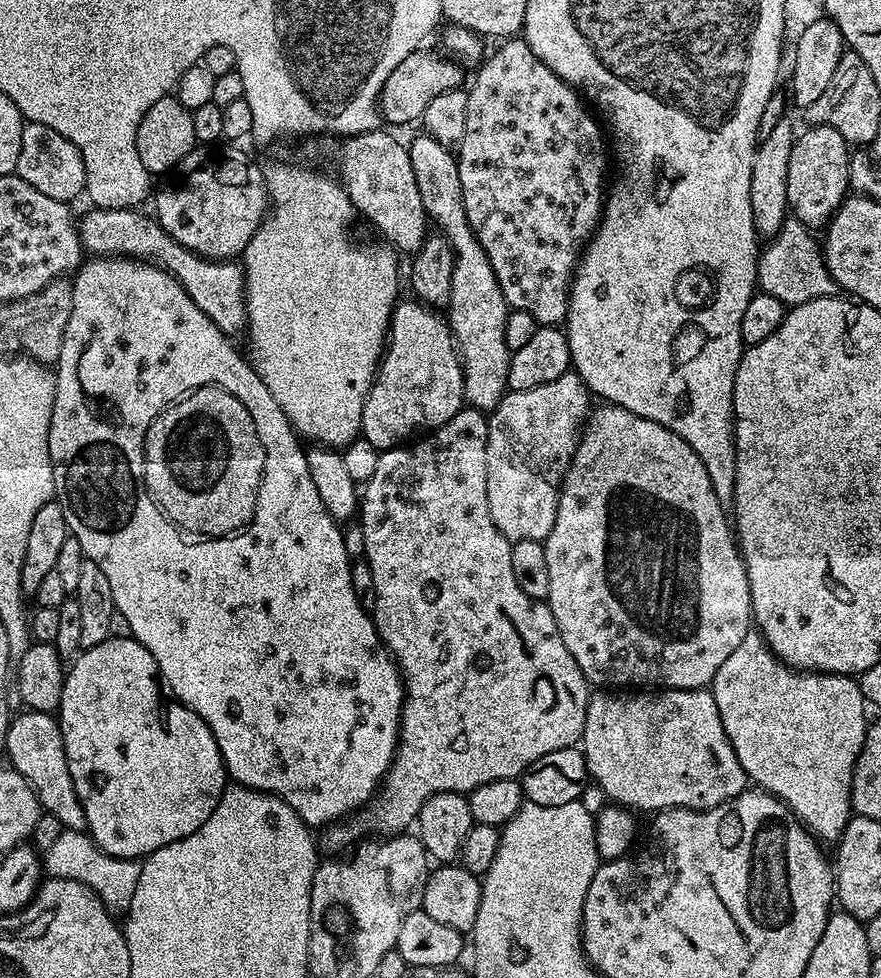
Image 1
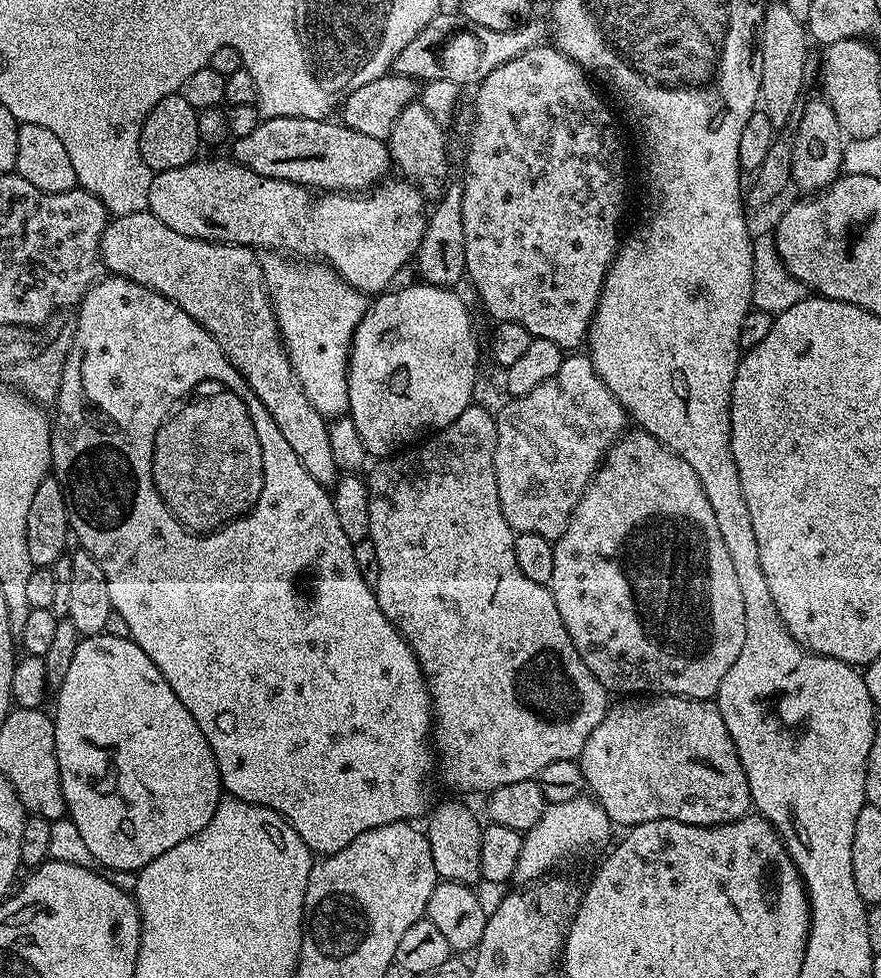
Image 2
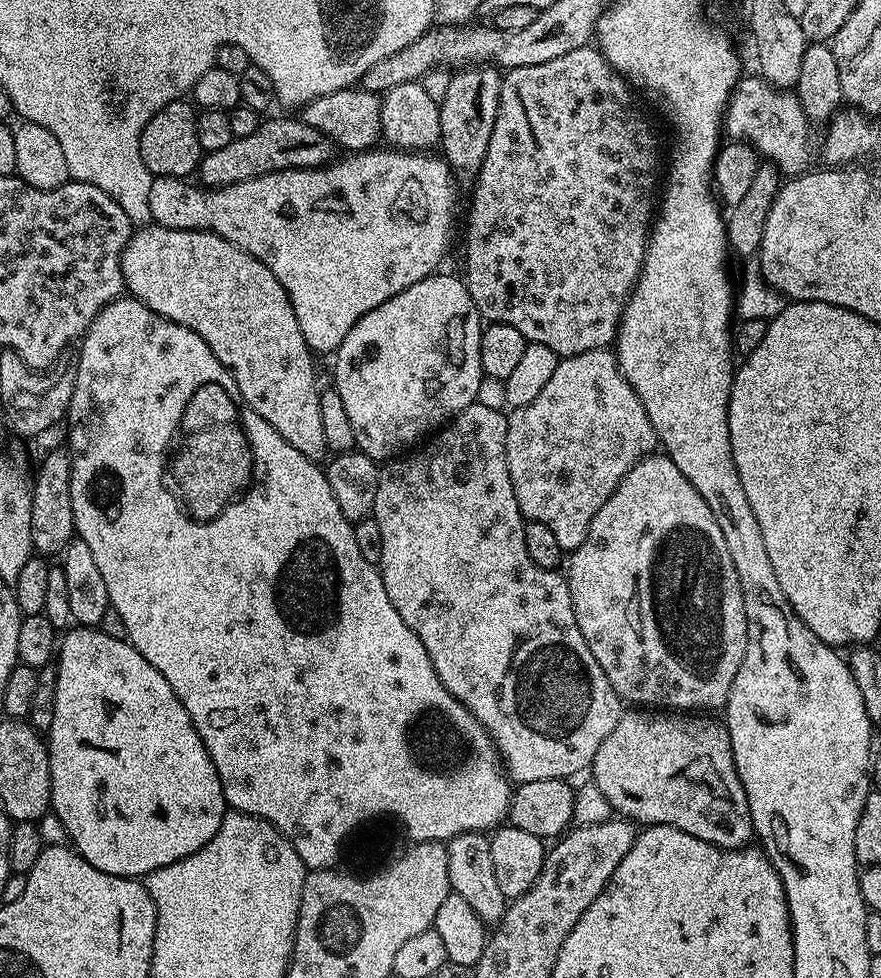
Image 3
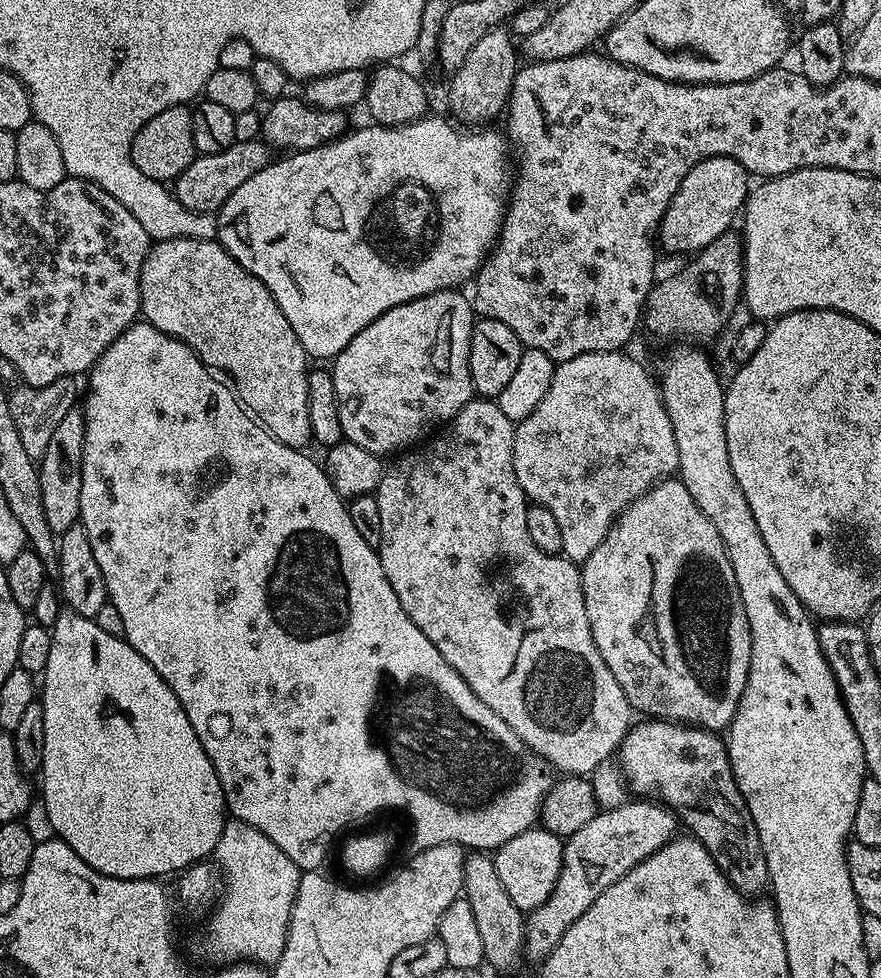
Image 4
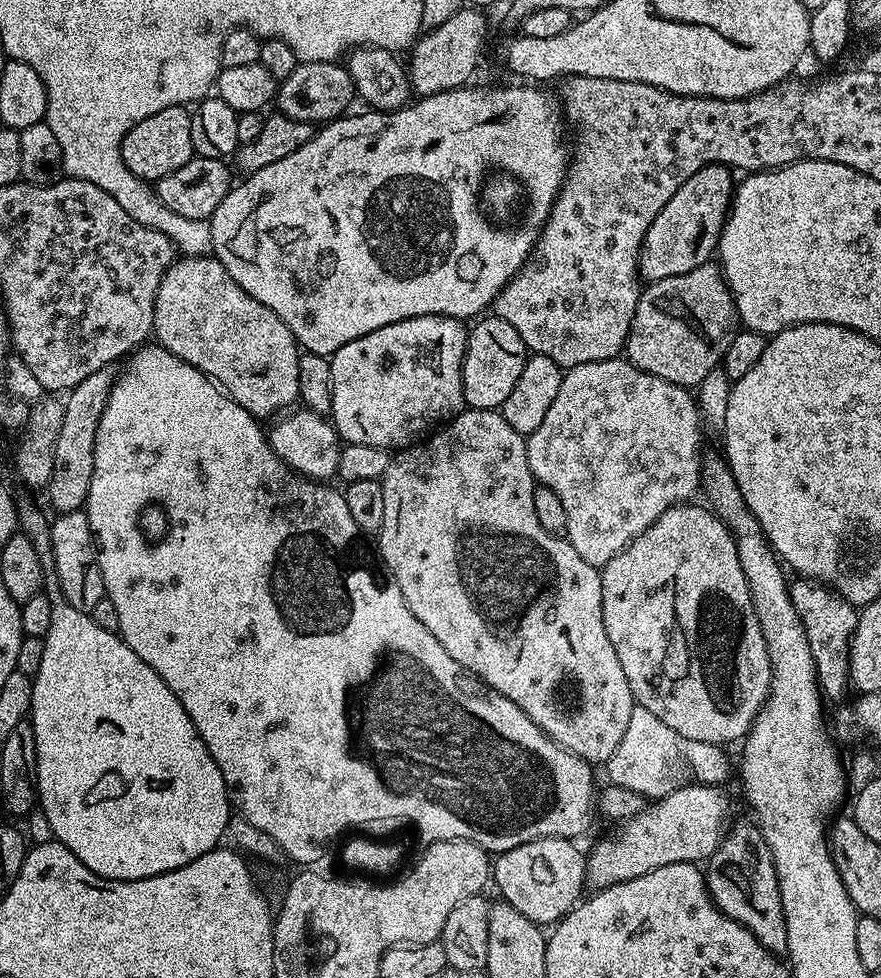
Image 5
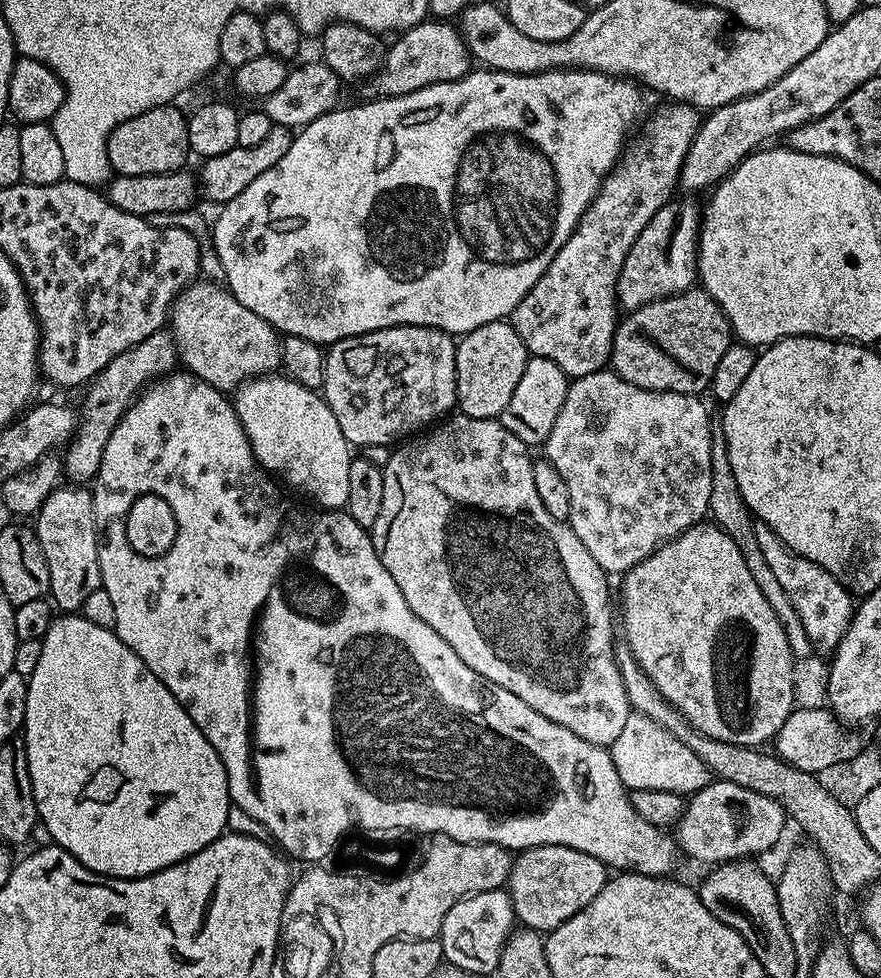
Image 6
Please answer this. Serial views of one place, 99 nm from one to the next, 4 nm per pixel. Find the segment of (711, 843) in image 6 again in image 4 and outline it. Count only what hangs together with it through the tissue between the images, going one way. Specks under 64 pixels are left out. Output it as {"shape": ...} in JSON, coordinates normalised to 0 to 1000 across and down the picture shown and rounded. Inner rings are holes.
{"shape":[[[713,816],[709,817],[706,824],[678,829],[677,834],[670,836],[670,840],[665,840],[665,845],[661,845],[661,849],[644,856],[640,859],[638,890],[633,894],[633,902],[629,906],[624,918],[620,918],[620,922],[615,922],[615,926],[598,934],[595,943],[595,971],[598,981],[616,984],[629,971],[629,967],[633,967],[638,955],[642,955],[642,951],[647,951],[647,947],[652,947],[652,943],[656,943],[656,939],[661,939],[661,935],[665,935],[665,930],[670,930],[670,926],[674,926],[674,918],[679,918],[679,914],[692,910],[692,906],[697,906],[697,902],[701,902],[701,898],[715,894],[715,890],[720,890],[720,885],[724,885],[724,881],[738,877],[738,873],[751,869],[751,865],[756,865],[765,858],[768,854],[767,843],[770,847],[770,834],[764,827],[739,816]]]}

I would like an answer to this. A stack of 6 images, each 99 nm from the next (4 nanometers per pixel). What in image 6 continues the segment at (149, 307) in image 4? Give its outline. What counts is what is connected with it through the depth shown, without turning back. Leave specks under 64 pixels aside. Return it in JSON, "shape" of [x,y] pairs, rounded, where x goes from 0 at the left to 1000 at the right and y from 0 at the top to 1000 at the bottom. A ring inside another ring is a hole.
{"shape":[[[219,288],[201,303],[193,320],[193,338],[203,369],[219,384],[259,403],[292,384],[312,381],[319,375],[319,345],[312,335],[279,317],[258,293],[240,288]]]}

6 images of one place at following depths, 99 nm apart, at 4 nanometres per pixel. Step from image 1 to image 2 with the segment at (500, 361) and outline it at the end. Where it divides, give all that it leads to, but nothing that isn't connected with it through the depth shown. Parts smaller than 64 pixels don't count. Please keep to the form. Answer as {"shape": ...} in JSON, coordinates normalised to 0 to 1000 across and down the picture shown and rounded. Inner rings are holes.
{"shape":[[[476,104],[462,106],[447,124],[447,133],[439,141],[440,155],[445,158],[448,171],[455,172],[457,179],[477,193],[484,202],[503,200],[511,187],[509,181],[509,147],[504,144],[505,128],[498,127]]]}

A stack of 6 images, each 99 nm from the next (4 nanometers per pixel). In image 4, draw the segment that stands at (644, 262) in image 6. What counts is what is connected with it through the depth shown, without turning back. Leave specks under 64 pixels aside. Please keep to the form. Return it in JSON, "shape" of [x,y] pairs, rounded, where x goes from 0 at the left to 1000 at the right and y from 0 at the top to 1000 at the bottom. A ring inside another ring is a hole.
{"shape":[[[807,160],[790,167],[771,188],[756,219],[749,225],[748,253],[758,258],[790,260],[830,234],[849,203],[849,184],[851,177],[832,160]]]}

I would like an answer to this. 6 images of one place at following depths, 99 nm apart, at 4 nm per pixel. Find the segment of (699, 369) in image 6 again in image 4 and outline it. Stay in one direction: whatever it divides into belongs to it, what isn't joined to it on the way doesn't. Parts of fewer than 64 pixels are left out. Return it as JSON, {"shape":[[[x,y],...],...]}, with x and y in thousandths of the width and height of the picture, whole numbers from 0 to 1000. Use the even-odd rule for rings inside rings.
{"shape":[[[826,234],[796,254],[778,274],[754,287],[741,289],[740,300],[729,320],[730,338],[749,348],[784,350],[795,354],[816,343],[832,317],[838,314],[844,296],[844,246],[834,234]]]}

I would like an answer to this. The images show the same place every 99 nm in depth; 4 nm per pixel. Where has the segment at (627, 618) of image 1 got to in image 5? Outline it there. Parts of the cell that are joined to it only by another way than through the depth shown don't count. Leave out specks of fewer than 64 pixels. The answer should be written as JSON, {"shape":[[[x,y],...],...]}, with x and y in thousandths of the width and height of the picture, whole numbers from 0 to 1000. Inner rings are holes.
{"shape":[[[790,513],[767,515],[751,530],[747,530],[720,554],[700,566],[695,574],[687,577],[682,586],[683,595],[683,636],[688,636],[688,648],[692,651],[692,661],[697,661],[697,669],[701,669],[701,677],[706,677],[706,686],[711,689],[711,697],[715,697],[717,715],[725,723],[739,726],[746,734],[751,734],[760,746],[774,751],[774,755],[783,755],[788,759],[806,759],[826,763],[830,757],[843,758],[863,725],[872,717],[872,708],[876,703],[876,682],[869,652],[865,652],[865,640],[860,636],[860,628],[856,626],[856,616],[851,609],[851,599],[847,595],[847,587],[842,587],[842,575],[838,575],[835,552],[831,544],[821,536],[813,525],[802,518],[793,519]]]}

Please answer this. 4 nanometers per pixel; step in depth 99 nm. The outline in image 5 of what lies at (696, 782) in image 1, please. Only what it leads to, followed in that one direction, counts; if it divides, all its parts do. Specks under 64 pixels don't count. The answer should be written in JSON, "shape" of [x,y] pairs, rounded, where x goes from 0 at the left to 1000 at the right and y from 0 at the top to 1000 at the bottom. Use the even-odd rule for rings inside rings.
{"shape":[[[832,842],[822,852],[815,869],[801,881],[804,912],[808,920],[826,938],[851,951],[865,963],[871,973],[890,975],[894,972],[892,939],[888,930],[881,887],[871,861],[857,842]]]}

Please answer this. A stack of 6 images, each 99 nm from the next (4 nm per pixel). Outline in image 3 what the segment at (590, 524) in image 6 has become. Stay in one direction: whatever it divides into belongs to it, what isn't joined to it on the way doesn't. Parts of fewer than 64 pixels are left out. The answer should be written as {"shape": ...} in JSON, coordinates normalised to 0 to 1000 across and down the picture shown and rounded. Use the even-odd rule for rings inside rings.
{"shape":[[[690,356],[665,358],[665,362],[639,365],[636,373],[629,378],[629,383],[624,385],[624,391],[620,391],[620,395],[615,398],[615,403],[611,403],[611,407],[606,407],[606,411],[602,411],[597,415],[580,418],[575,422],[575,426],[574,472],[579,481],[579,493],[583,497],[583,509],[588,509],[588,521],[595,527],[596,533],[605,532],[606,534],[615,534],[617,538],[624,538],[629,550],[633,550],[633,558],[638,558],[641,565],[645,566],[656,558],[661,558],[674,526],[679,526],[679,521],[683,521],[688,509],[692,509],[692,505],[697,505],[697,501],[704,496],[709,485],[721,474],[725,474],[733,464],[743,463],[747,458],[745,441],[742,436],[738,436],[738,427],[733,427],[733,419],[729,415],[724,403],[715,395],[715,391],[708,389],[708,383],[700,376],[698,359]]]}

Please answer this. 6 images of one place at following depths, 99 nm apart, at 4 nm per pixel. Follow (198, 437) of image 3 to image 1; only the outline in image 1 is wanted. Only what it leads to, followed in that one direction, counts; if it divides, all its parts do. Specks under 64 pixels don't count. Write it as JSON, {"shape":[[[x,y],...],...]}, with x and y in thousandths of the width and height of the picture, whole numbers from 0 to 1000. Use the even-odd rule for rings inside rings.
{"shape":[[[236,394],[222,397],[221,400],[210,402],[199,412],[192,413],[182,421],[179,427],[171,433],[163,449],[163,495],[173,506],[173,510],[185,521],[186,527],[203,543],[216,548],[233,551],[253,551],[255,548],[264,547],[274,543],[285,535],[287,526],[291,524],[292,505],[296,497],[297,485],[301,481],[301,461],[297,452],[294,451],[293,442],[289,439],[288,427],[280,422],[279,415],[270,407],[266,406],[250,396]]]}

